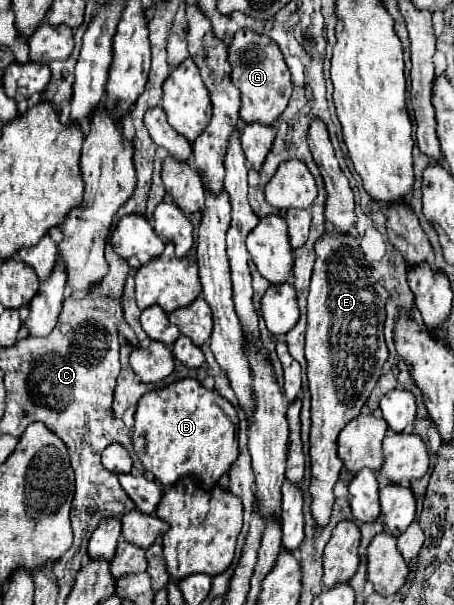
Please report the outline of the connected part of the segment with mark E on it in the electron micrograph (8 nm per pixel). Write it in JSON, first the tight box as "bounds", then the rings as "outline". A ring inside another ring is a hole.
{"bounds":[306,118,388,528],"outline":[[[314,118],[308,130],[308,146],[314,162],[324,178],[328,192],[326,220],[334,224],[338,232],[324,232],[316,244],[316,262],[308,294],[308,326],[306,326],[306,360],[308,360],[308,384],[312,392],[312,430],[310,430],[310,456],[312,456],[312,516],[322,528],[330,520],[334,494],[332,488],[340,476],[342,460],[338,458],[338,434],[340,430],[360,414],[368,402],[372,388],[376,386],[382,366],[388,358],[384,340],[386,320],[386,288],[372,276],[372,266],[366,262],[358,236],[348,232],[356,222],[354,194],[348,178],[342,174],[334,148],[328,136],[326,124]]]}

